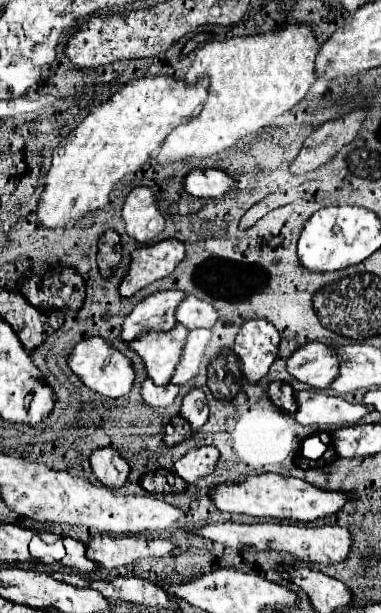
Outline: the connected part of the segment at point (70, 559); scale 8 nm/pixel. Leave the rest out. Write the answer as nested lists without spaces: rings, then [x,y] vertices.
[[[71,537],[61,538],[63,544],[65,544],[66,555],[63,560],[59,560],[59,566],[61,568],[73,568],[77,572],[83,572],[83,574],[91,574],[91,572],[97,572],[99,570],[99,564],[95,560],[89,560],[85,556],[85,550],[87,546],[83,542],[77,542]]]

